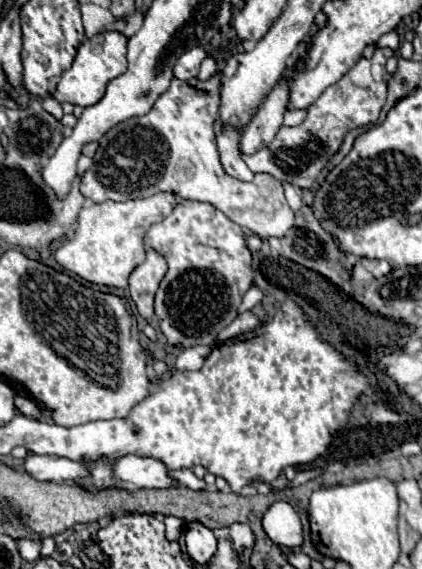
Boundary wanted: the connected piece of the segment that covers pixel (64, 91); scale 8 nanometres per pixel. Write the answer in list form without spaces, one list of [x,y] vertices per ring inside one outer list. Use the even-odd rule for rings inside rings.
[[[101,32],[101,34],[85,40],[79,46],[79,52],[73,60],[73,66],[61,74],[61,78],[55,86],[53,98],[61,104],[69,102],[69,104],[83,106],[83,108],[97,104],[105,94],[107,82],[127,70],[125,46],[127,46],[127,38],[121,32]]]

